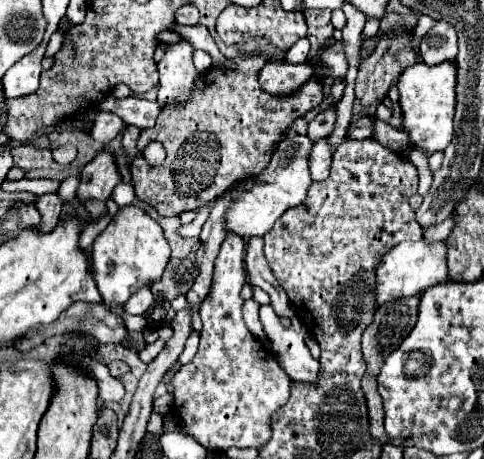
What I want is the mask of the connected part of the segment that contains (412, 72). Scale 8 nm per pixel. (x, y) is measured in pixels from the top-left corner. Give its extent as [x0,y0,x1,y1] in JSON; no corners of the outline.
[397,62,457,154]

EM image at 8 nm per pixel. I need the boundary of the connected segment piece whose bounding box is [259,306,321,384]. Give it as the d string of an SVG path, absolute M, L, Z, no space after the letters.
M261 306L259 316L269 340L273 342L273 354L277 362L281 362L281 368L291 376L291 380L317 384L321 376L321 364L305 346L303 338L307 328L301 324L301 320L295 318L291 328L283 328L279 326L277 314L271 306Z

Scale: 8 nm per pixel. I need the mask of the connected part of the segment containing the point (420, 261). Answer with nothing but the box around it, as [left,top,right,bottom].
[377,238,449,304]

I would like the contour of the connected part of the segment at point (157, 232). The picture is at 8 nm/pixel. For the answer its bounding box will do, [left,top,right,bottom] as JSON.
[91,204,171,312]

